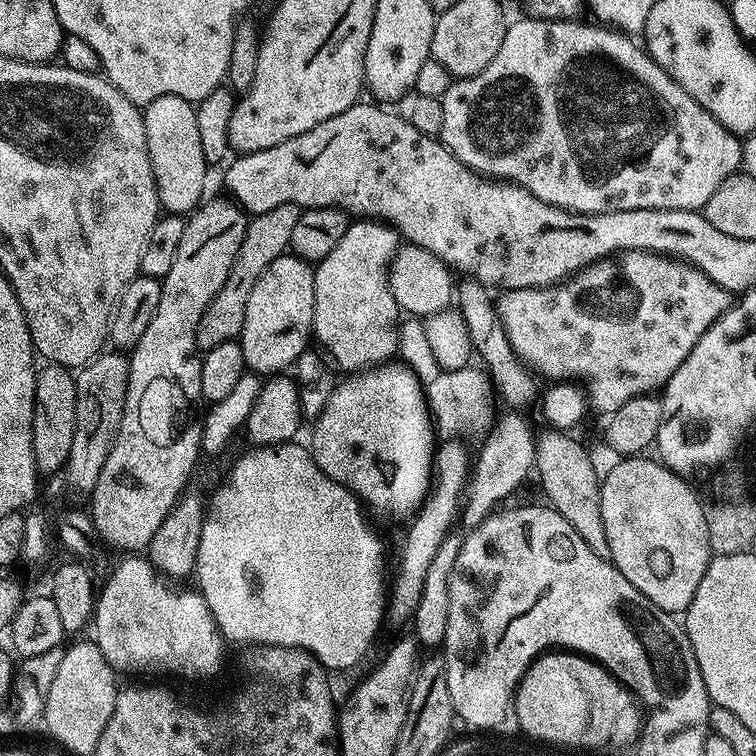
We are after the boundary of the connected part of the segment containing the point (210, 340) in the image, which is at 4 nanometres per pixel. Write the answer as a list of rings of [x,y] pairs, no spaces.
[[[297,204],[274,206],[274,210],[266,210],[266,214],[252,216],[248,229],[242,238],[242,246],[234,258],[234,266],[218,294],[210,302],[206,314],[202,314],[202,322],[198,326],[196,343],[207,350],[227,340],[236,340],[242,330],[242,322],[246,318],[246,301],[250,298],[250,290],[254,290],[254,282],[266,274],[266,266],[274,262],[274,258],[285,255],[289,251],[294,234],[294,226],[298,226],[298,218],[302,209]]]

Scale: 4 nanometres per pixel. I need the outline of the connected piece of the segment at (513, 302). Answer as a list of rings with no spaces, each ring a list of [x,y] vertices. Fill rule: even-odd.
[[[621,252],[609,259],[600,260],[597,264],[589,264],[575,276],[561,280],[559,284],[551,284],[549,288],[509,288],[501,293],[495,301],[496,313],[506,330],[506,338],[510,338],[510,346],[521,361],[541,377],[544,375],[548,382],[583,382],[591,411],[605,414],[617,412],[622,406],[626,406],[626,402],[630,402],[630,398],[647,396],[663,389],[674,370],[682,366],[690,350],[698,346],[698,338],[702,338],[702,334],[710,330],[712,323],[727,310],[730,303],[728,291],[706,278],[706,274],[702,274],[694,265],[685,264],[683,260],[673,260],[670,256],[660,256],[657,252]]]

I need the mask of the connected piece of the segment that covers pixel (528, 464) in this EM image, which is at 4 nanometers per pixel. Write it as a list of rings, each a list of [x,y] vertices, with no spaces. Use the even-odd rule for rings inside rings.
[[[512,410],[497,422],[492,433],[484,442],[474,460],[474,469],[470,474],[470,491],[462,508],[462,520],[468,526],[481,524],[494,509],[507,498],[511,492],[520,488],[520,483],[529,475],[533,475],[536,466],[536,438],[532,432],[532,424],[519,411]],[[496,504],[496,505],[495,505]]]

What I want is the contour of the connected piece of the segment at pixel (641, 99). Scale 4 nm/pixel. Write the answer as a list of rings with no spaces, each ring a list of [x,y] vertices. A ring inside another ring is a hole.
[[[523,18],[524,20],[513,19],[509,23],[506,30],[506,38],[502,38],[502,46],[498,46],[498,54],[494,54],[490,66],[486,66],[486,70],[478,70],[478,74],[473,76],[461,76],[453,79],[452,84],[446,90],[446,94],[442,97],[442,130],[439,139],[450,149],[453,154],[467,168],[473,168],[474,171],[480,173],[481,176],[491,176],[501,182],[511,182],[518,184],[526,189],[530,194],[534,194],[534,198],[542,198],[542,202],[553,204],[559,208],[569,208],[571,212],[613,212],[614,210],[638,210],[639,208],[669,208],[670,210],[678,210],[685,208],[691,212],[702,210],[706,206],[706,202],[710,202],[710,197],[714,195],[714,190],[718,190],[718,186],[722,186],[722,182],[726,182],[726,178],[730,178],[738,171],[741,171],[740,163],[742,162],[742,150],[744,145],[741,137],[722,126],[722,122],[718,122],[704,109],[701,104],[694,102],[694,98],[690,98],[690,94],[686,94],[686,90],[682,90],[682,86],[678,86],[678,82],[674,82],[674,78],[670,78],[666,74],[666,70],[662,66],[658,66],[658,62],[654,62],[651,56],[639,43],[636,44],[631,35],[625,34],[611,26],[605,26],[599,22],[591,22],[592,24],[583,24],[583,19],[574,20],[533,20],[531,18]]]

